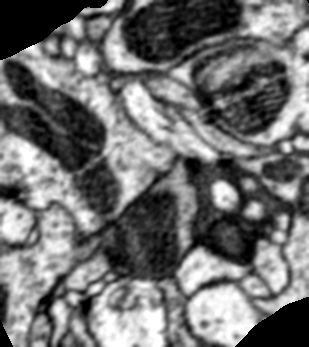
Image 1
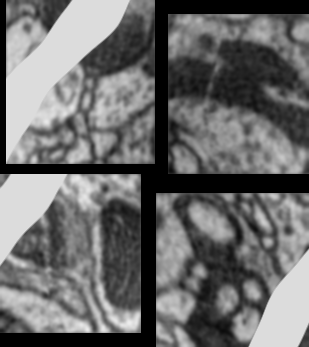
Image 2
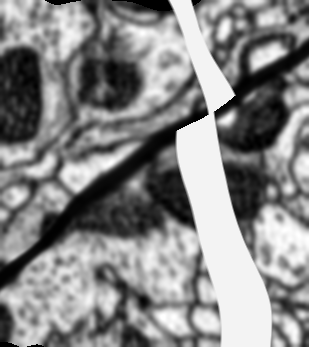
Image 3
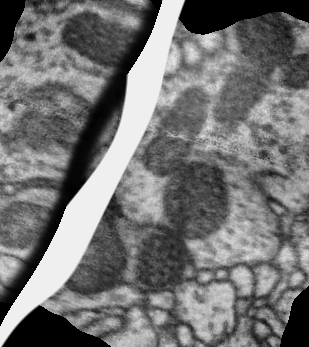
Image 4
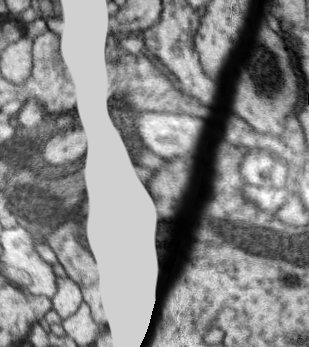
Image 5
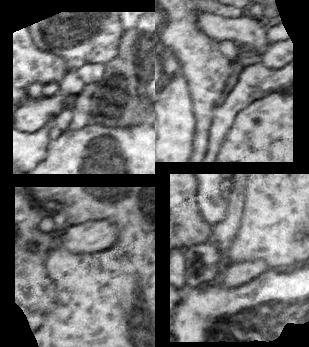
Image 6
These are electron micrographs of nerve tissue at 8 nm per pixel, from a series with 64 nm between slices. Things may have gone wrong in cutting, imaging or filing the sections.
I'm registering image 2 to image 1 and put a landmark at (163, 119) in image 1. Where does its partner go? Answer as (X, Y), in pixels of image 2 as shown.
(56, 317)

